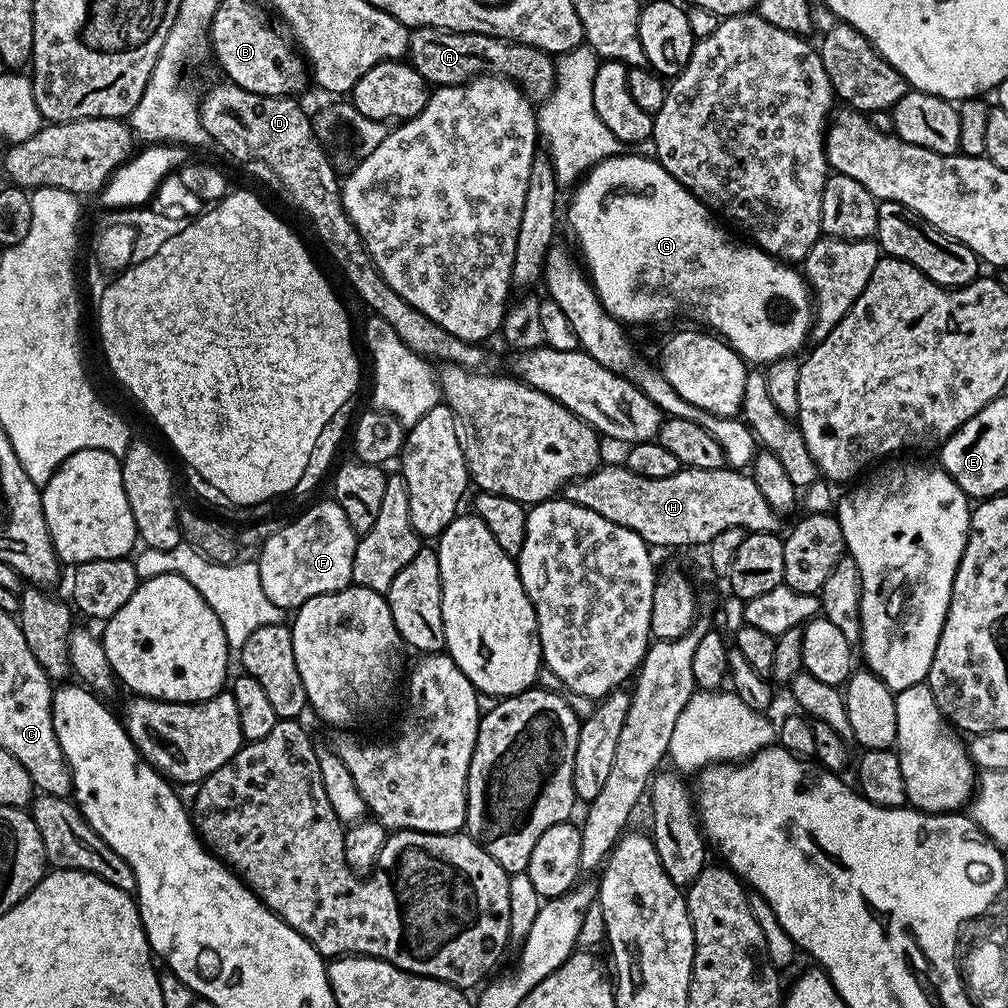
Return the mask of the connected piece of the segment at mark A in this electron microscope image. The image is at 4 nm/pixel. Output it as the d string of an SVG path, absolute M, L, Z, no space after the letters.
M413 28L408 38L407 59L432 86L467 84L478 76L498 76L520 86L533 102L543 102L551 94L556 78L553 57L543 48L531 48L510 40L499 40L481 32L453 32L446 28Z

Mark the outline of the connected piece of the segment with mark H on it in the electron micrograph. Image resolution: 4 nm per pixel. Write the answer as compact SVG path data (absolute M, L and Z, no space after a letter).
M619 463L596 468L589 476L582 476L578 480L572 481L563 489L562 496L567 503L577 504L578 506L586 506L586 510L594 510L594 514L602 514L602 518L606 518L610 522L614 522L618 526L626 526L630 530L634 530L634 534L638 534L653 549L656 548L688 548L691 544L700 544L707 546L718 534L722 534L722 530L730 530L731 528L742 528L748 532L776 532L779 529L781 517L766 502L766 498L762 498L762 490L758 490L758 486L752 481L751 475L747 471L729 468L715 468L714 470L698 470L697 468L681 467L680 471L670 474L670 478L646 478L639 476L621 466Z

